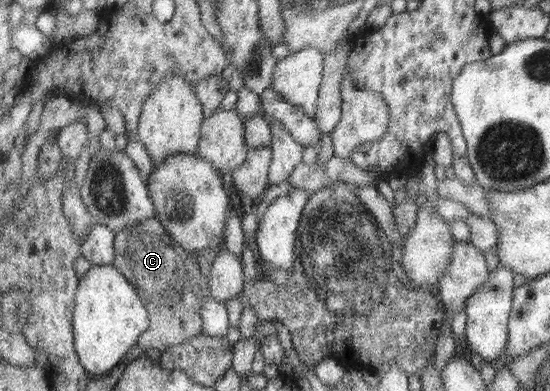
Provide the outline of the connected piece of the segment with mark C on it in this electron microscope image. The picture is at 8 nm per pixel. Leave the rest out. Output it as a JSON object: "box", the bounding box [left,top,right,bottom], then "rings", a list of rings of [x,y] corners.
{"box":[114,219,226,353],"rings":[[[149,219],[145,223],[140,223],[137,227],[124,228],[116,237],[116,257],[114,266],[139,290],[140,297],[143,297],[144,305],[151,314],[151,324],[148,331],[140,336],[139,347],[144,351],[146,349],[157,349],[160,353],[164,353],[172,346],[184,344],[192,337],[198,336],[203,332],[204,322],[200,315],[202,309],[202,299],[209,295],[212,269],[222,250],[226,250],[226,243],[220,244],[220,248],[212,249],[212,251],[196,252],[185,251],[182,244],[178,244],[172,239],[172,234],[168,233],[168,229],[160,220]]]}

